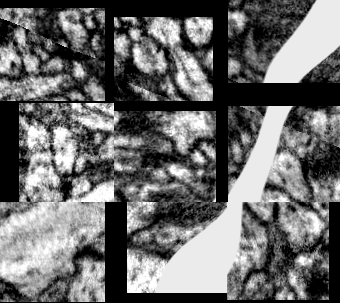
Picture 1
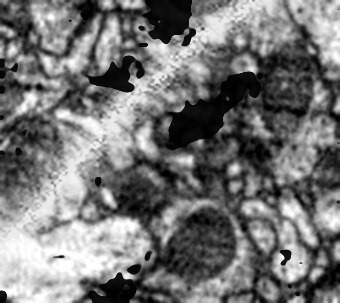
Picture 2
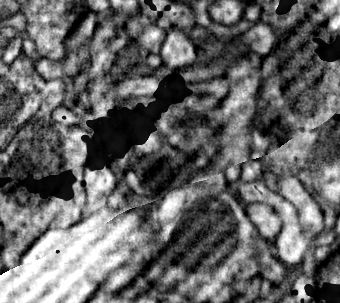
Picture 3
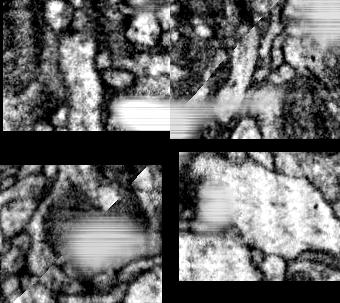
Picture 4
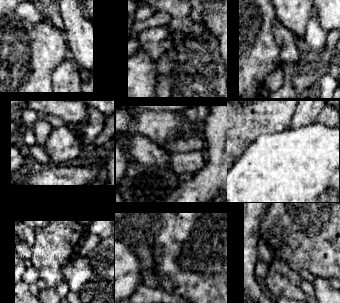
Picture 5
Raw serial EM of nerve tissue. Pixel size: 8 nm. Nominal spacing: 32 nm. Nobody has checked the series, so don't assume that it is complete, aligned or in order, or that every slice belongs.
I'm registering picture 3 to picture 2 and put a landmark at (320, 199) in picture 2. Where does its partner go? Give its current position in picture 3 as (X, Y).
(318, 177)

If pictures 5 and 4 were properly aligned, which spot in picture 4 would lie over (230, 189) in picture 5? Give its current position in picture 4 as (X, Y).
(334, 234)

